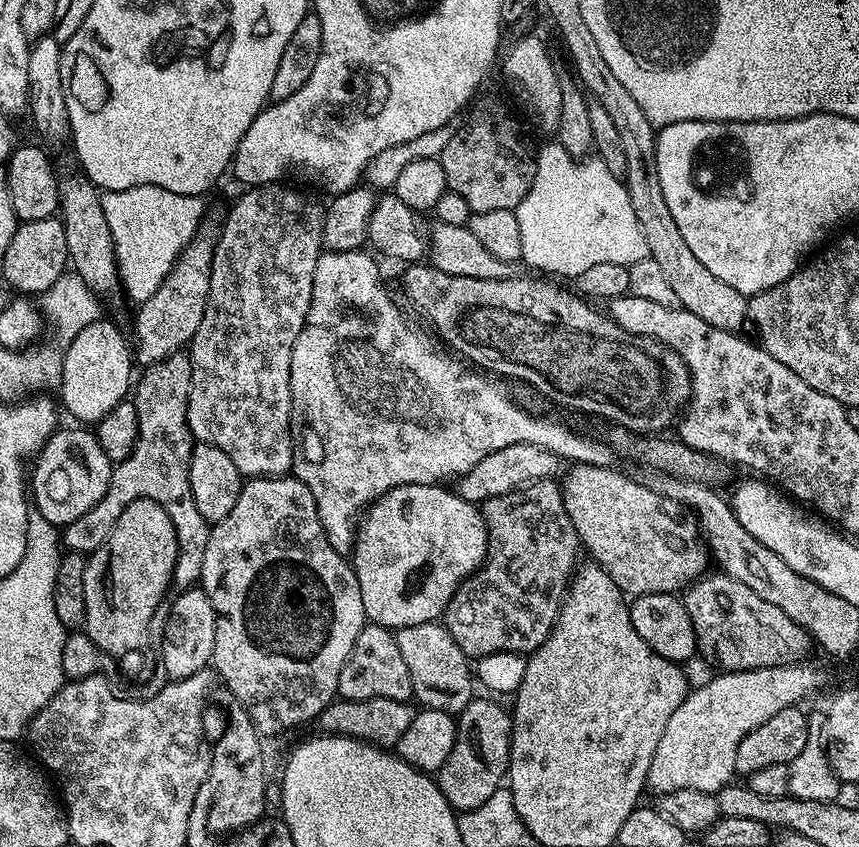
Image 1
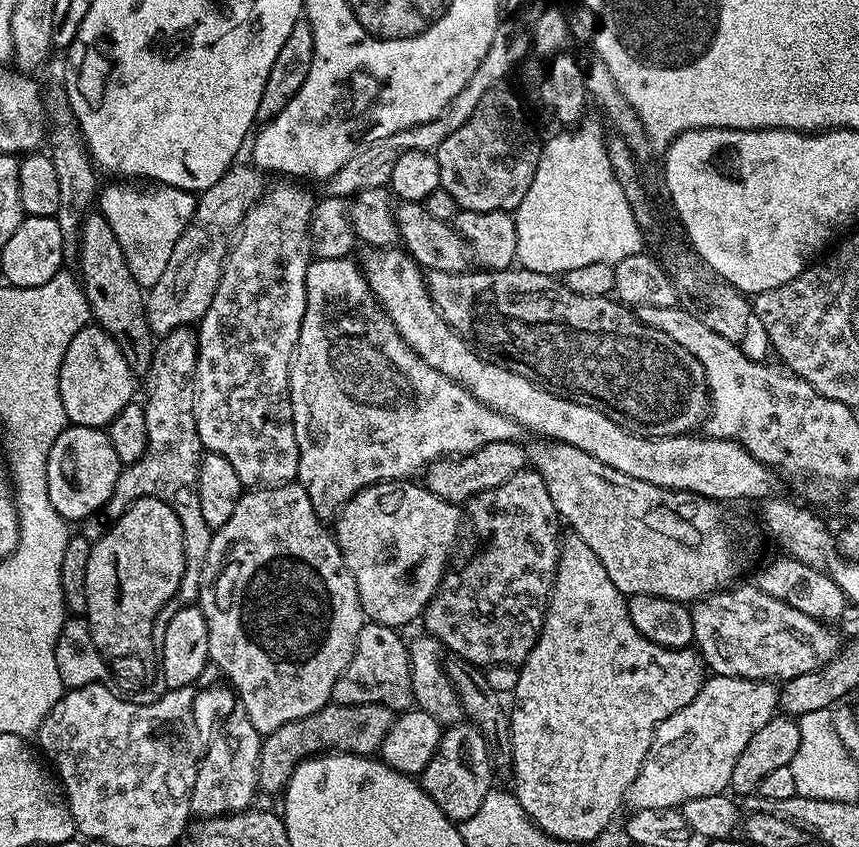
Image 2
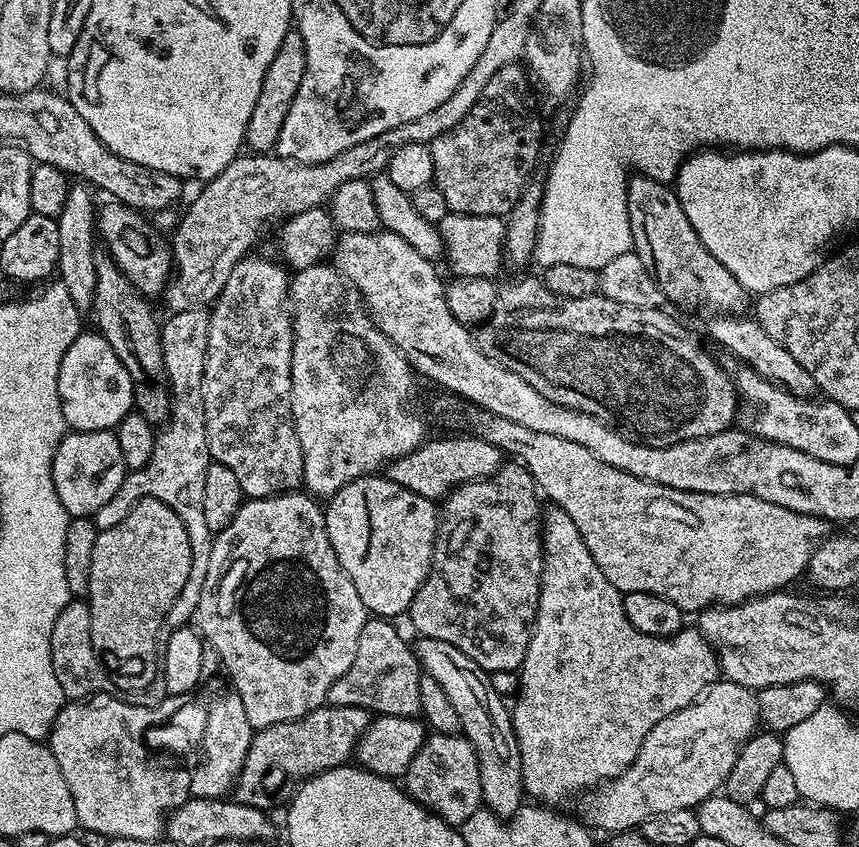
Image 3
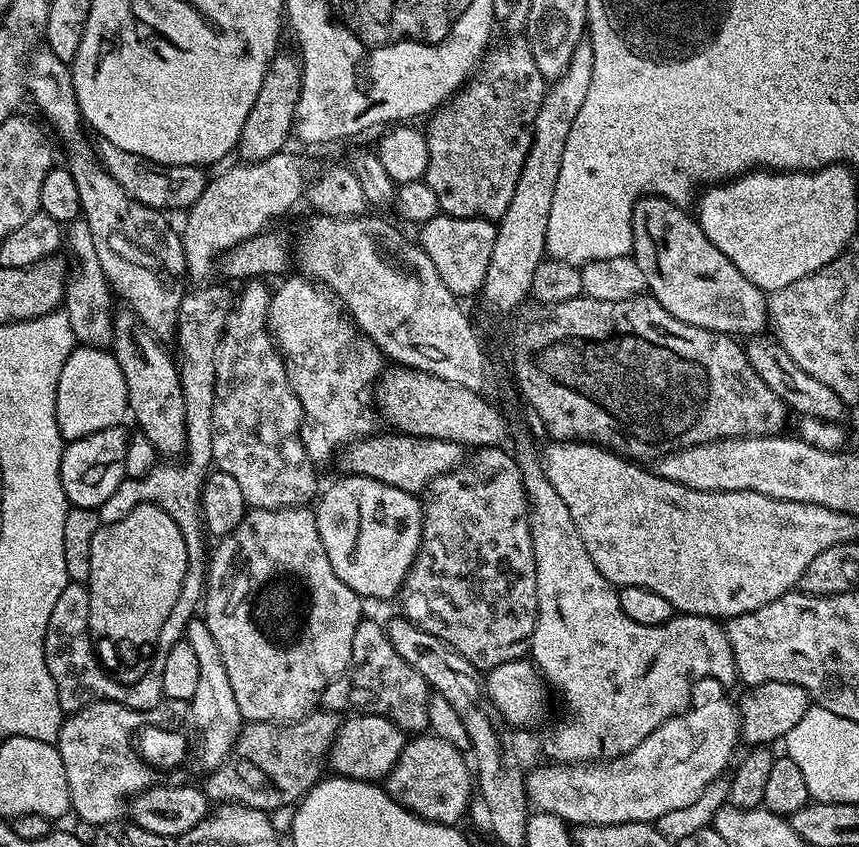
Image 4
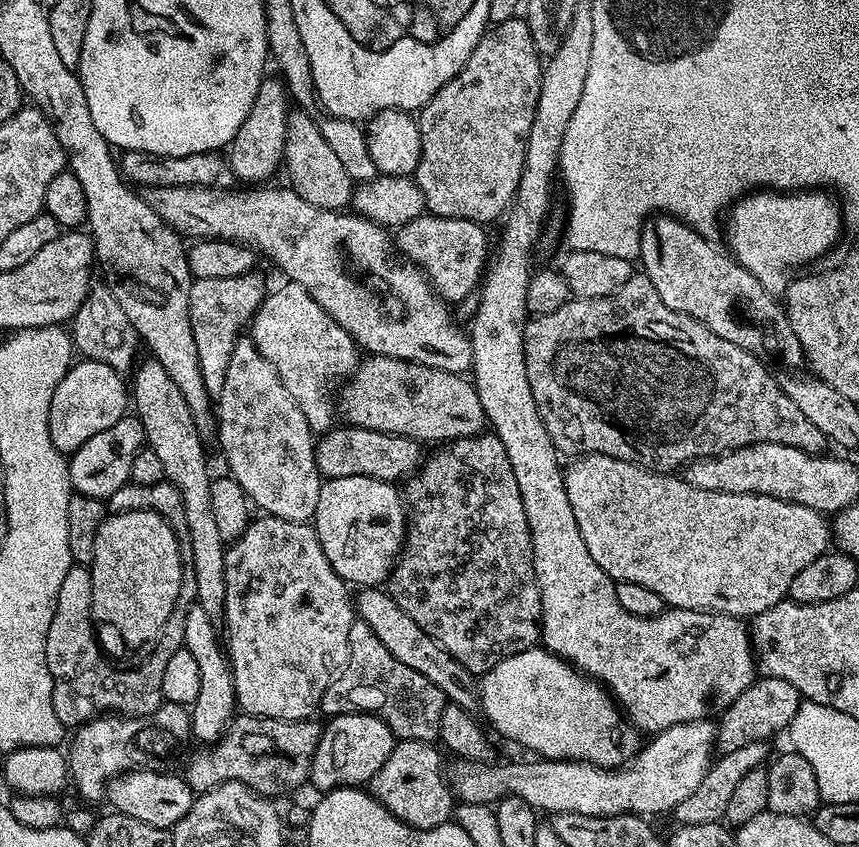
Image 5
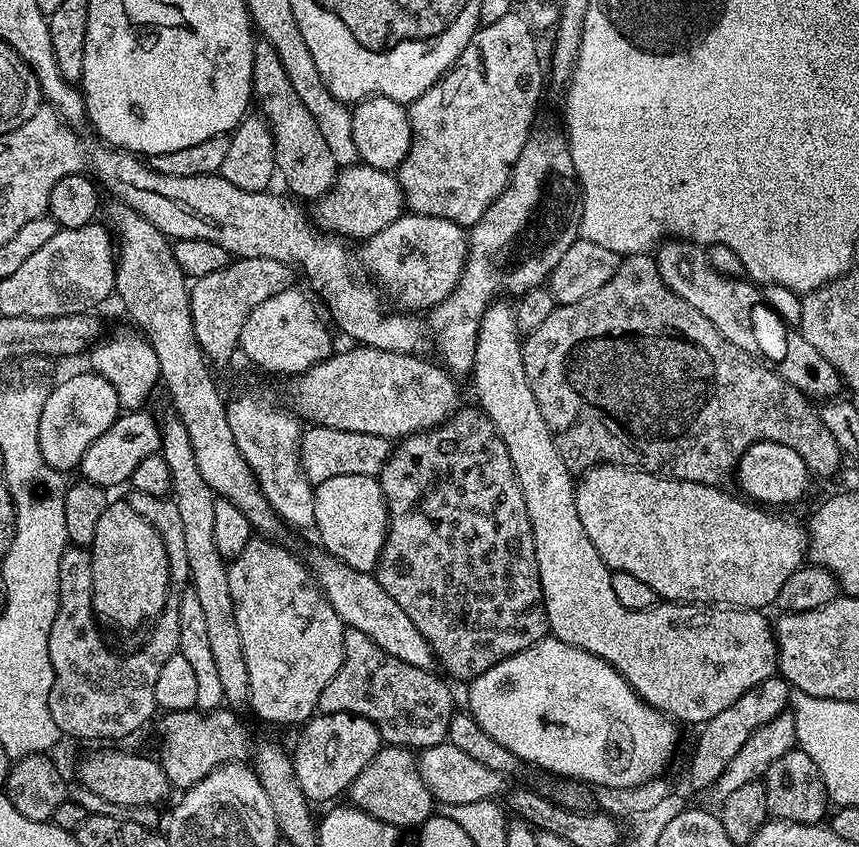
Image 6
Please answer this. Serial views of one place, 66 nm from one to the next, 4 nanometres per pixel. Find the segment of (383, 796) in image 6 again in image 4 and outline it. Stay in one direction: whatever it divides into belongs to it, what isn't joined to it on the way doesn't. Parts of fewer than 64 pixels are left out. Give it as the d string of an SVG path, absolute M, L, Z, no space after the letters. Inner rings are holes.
M431 734L413 735L405 743L394 770L390 770L386 778L390 798L394 798L394 802L398 802L416 816L421 816L423 820L429 820L435 824L459 825L461 823L459 820L468 812L468 803L474 800L474 772L466 756L464 761L464 756L465 753L461 749L450 746L450 742L444 741L443 738Z

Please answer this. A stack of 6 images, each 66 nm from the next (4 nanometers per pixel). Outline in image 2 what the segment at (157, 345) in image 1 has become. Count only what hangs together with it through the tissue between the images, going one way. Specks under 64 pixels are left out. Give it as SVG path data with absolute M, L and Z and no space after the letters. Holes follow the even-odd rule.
M234 164L206 191L199 193L194 214L174 244L173 253L163 274L152 289L147 291L145 308L148 324L157 337L170 334L170 330L195 325L210 308L218 288L221 270L228 249L239 231L239 226L249 209L263 196L266 190L265 177L255 167Z

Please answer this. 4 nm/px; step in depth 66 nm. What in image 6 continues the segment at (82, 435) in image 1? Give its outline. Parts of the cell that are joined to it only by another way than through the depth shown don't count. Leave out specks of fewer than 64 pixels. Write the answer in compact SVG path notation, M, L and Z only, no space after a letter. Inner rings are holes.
M148 410L125 411L116 419L114 426L110 426L110 430L106 430L106 434L102 434L102 438L98 438L98 442L94 442L90 450L86 450L80 460L79 475L105 490L113 490L112 488L118 487L119 484L127 485L134 470L138 470L138 462L161 451L161 427L161 421L156 421Z

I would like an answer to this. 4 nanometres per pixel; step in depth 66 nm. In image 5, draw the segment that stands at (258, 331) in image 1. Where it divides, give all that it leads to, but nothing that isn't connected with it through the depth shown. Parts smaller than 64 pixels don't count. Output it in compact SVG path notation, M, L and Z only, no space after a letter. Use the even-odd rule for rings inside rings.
M241 338L230 354L230 366L226 366L226 382L222 382L220 391L214 400L214 420L218 427L214 436L220 439L220 448L224 451L224 460L228 463L227 471L236 479L238 486L248 496L261 513L277 516L290 522L308 522L318 510L318 494L322 477L316 465L316 444L311 426L306 422L306 414L298 402L282 386L278 370L256 349L251 339Z

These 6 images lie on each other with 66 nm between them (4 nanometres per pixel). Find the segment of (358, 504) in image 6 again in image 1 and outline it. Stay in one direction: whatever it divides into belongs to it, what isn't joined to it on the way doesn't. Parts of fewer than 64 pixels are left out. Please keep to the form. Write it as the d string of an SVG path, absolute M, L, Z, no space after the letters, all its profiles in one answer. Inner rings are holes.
M403 484L397 488L392 488L386 494L379 496L374 503L368 505L362 519L359 521L356 529L356 543L353 544L350 553L350 563L356 571L358 586L362 590L362 606L364 607L365 617L371 623L393 630L439 621L448 609L450 598L454 598L458 586L483 565L487 554L488 523L485 522L483 511L477 505L466 502L451 487L441 486L440 484Z

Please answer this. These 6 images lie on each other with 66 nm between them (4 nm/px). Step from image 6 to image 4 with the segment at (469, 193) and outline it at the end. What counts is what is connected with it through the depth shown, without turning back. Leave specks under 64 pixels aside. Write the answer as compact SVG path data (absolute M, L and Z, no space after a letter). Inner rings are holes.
M520 34L513 35L511 39L505 48L497 52L485 51L482 63L463 91L427 121L428 165L424 180L438 196L443 215L499 222L502 214L506 214L506 206L510 206L510 198L514 198L514 186L518 186L518 178L530 150L534 118L538 118L546 81L542 70L538 70L538 62L534 62L534 54L530 54L527 39Z

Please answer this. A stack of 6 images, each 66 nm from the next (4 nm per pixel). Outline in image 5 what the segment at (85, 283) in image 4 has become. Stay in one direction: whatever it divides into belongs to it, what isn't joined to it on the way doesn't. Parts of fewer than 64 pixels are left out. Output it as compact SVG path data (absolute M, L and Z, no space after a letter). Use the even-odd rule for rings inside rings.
M93 287L80 309L72 315L70 321L72 343L81 357L106 362L106 366L110 366L116 372L128 374L137 363L136 351L141 351L142 341L137 336L130 318L126 318L126 310L122 310L118 298L114 298L111 287L103 287Z

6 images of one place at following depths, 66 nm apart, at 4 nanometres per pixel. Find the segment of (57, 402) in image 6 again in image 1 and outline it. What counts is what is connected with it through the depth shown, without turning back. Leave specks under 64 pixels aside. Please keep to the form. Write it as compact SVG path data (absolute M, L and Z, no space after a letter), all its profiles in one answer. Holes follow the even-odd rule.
M107 318L95 320L86 330L81 330L70 342L62 362L62 378L58 395L59 403L73 416L73 421L84 426L95 425L96 421L106 418L118 402L129 395L134 384L134 352L130 340L120 333L116 324L111 324Z

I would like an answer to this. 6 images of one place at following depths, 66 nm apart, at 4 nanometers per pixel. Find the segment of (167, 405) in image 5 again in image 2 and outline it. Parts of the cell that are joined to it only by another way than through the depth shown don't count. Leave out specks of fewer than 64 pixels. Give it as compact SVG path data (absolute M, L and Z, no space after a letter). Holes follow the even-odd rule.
M93 210L84 217L80 227L78 259L78 279L84 286L92 320L102 330L106 330L106 334L110 334L114 342L118 342L118 350L122 350L122 358L126 358L132 373L140 378L147 377L148 368L152 365L154 333L148 324L146 292L134 278L110 222L98 210Z

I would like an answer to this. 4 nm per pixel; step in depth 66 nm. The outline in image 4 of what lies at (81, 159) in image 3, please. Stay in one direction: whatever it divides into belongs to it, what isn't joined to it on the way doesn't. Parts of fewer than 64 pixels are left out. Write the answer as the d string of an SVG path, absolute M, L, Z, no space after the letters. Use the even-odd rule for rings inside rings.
M101 139L98 144L98 155L100 164L118 186L130 194L138 202L142 202L151 208L169 210L168 208L182 208L188 210L192 204L202 197L202 192L206 190L209 182L209 173L199 164L194 166L169 166L169 164L156 164L150 158L142 158L138 154L130 154L114 142Z

